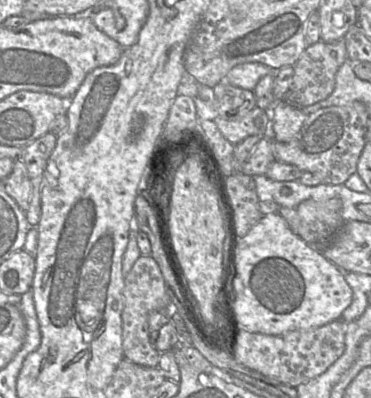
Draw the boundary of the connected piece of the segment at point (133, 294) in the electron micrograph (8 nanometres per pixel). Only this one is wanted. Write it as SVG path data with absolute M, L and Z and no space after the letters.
M141 255L124 277L123 297L124 308L121 318L124 358L144 367L156 368L161 353L151 342L148 317L153 311L164 311L170 305L170 297L162 272L151 255Z

